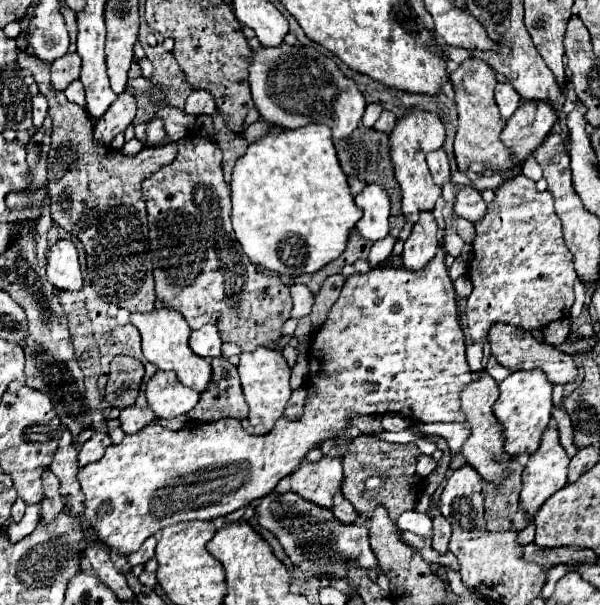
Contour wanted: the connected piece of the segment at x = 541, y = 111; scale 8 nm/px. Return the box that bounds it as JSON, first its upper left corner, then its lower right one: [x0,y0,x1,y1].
[502,100,556,160]

